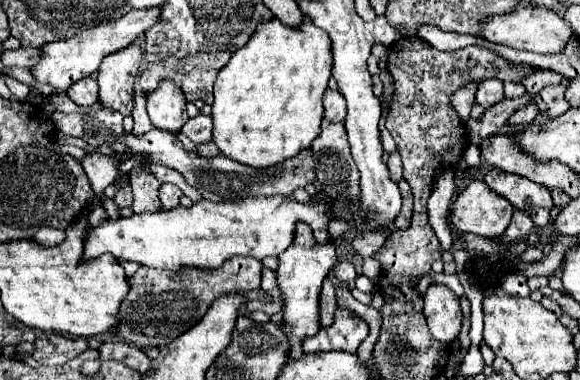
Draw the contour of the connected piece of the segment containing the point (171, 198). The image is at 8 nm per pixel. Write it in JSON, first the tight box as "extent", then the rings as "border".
{"extent":[159,184,183,208],"border":[[[163,184],[159,190],[159,198],[163,208],[177,208],[179,206],[179,198],[183,196],[183,192],[175,186],[175,184]]]}

